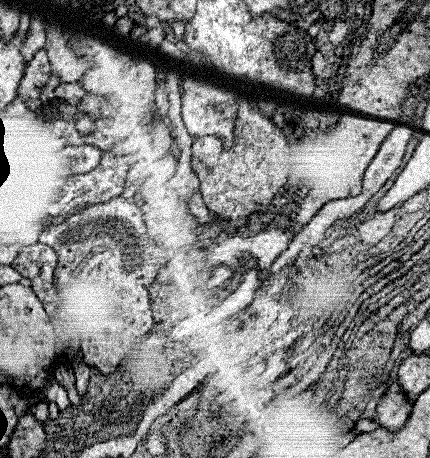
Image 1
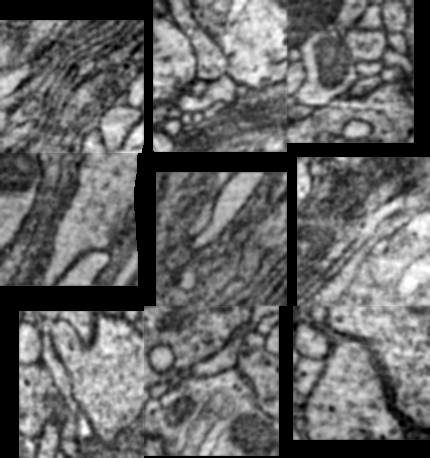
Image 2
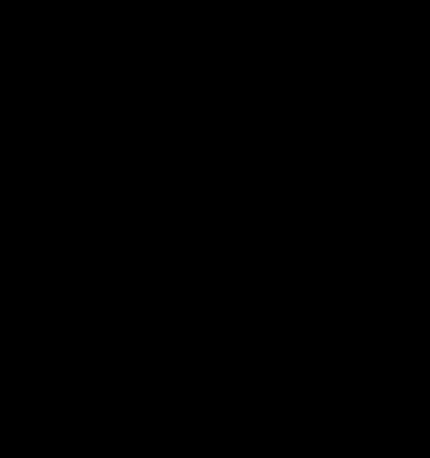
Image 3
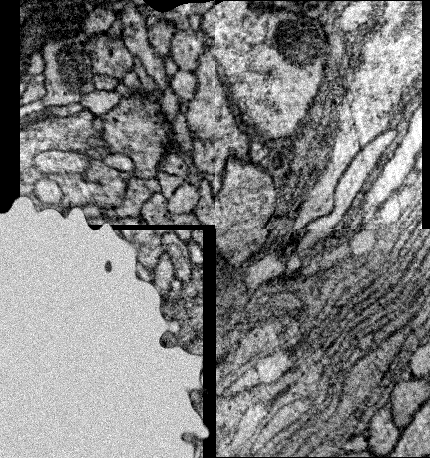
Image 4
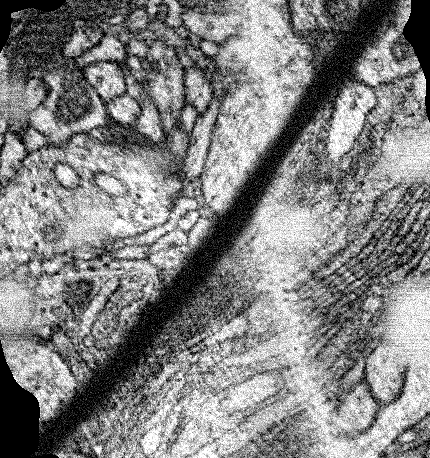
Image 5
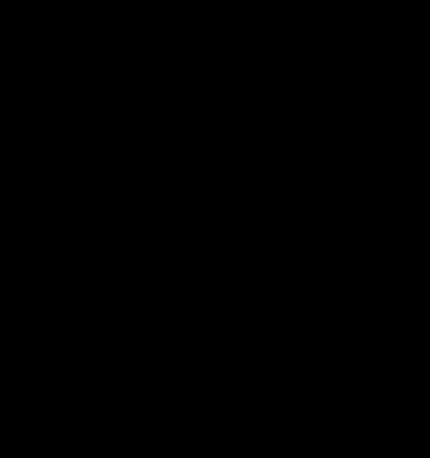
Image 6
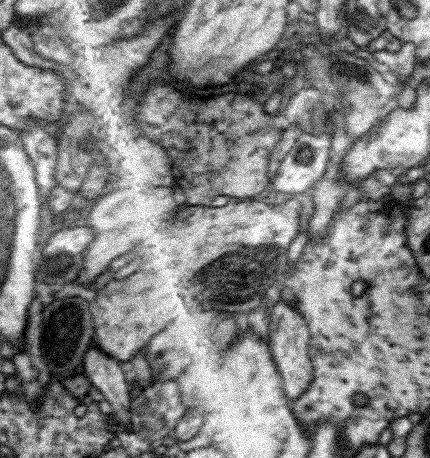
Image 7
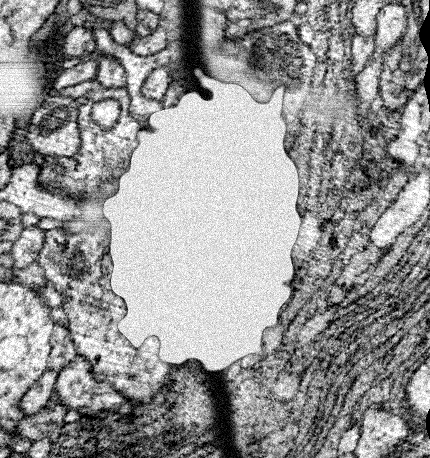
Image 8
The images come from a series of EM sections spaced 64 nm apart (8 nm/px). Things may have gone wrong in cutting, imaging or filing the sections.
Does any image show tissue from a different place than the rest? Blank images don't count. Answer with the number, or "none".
7

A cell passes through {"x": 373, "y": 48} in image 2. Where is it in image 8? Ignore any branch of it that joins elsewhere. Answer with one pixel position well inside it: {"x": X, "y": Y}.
{"x": 111, "y": 75}

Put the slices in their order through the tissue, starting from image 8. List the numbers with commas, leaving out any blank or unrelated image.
8, 5, 2, 4, 1

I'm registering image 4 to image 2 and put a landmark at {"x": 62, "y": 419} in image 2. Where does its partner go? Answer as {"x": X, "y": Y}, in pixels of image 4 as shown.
{"x": 179, "y": 258}

